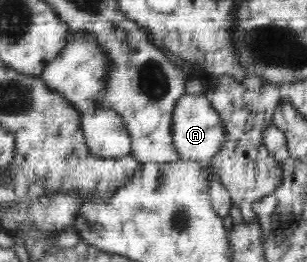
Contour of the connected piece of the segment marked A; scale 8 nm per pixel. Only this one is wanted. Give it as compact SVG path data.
M206 94L182 95L173 111L171 136L173 136L173 146L179 152L181 159L200 163L208 162L223 147L227 137L227 132L221 124L220 114L211 105L210 97Z

